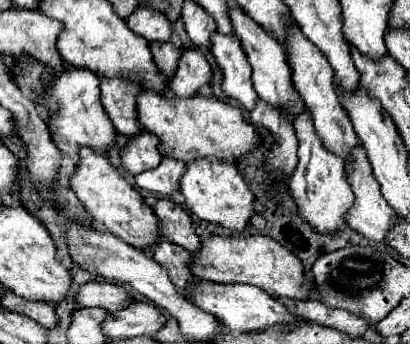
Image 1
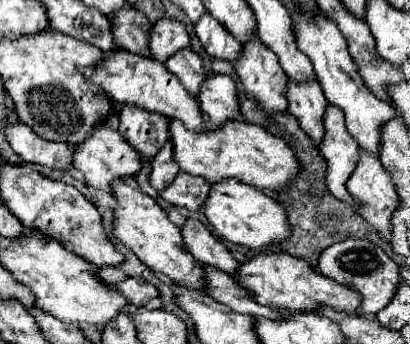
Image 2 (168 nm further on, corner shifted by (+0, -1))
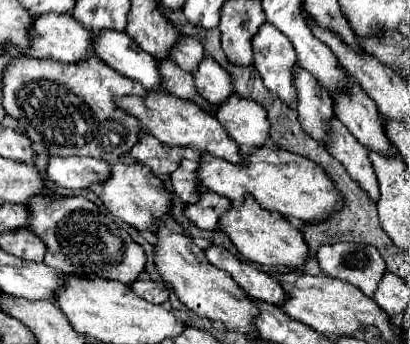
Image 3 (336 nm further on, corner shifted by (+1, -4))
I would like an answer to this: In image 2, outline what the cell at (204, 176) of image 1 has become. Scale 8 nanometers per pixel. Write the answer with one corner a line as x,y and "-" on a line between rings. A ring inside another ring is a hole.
222,179
220,183
212,183
202,209
220,237
230,243
246,245
250,249
262,249
264,245
278,243
280,239
286,239
290,235
290,225
286,221
282,205
258,191
256,187
240,183
238,179

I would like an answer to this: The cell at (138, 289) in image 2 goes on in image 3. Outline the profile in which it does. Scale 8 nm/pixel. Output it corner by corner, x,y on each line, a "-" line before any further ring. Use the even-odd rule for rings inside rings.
137,280
137,282
131,284
131,290
133,290
137,296
141,296
141,298
153,302
153,304
163,304
163,302
169,298
169,288
167,288
163,282

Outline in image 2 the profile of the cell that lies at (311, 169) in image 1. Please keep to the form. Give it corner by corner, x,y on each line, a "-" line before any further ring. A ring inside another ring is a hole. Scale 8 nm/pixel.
288,81
288,111
296,115
302,131
312,139
316,149
324,141
324,111
328,101
318,83
292,83

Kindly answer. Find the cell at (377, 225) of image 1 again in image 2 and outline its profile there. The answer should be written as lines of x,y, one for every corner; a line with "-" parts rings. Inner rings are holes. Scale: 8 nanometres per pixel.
328,107
324,115
324,129
326,135
320,151
328,163
326,187
328,191
332,191
332,195
342,199
342,203
348,203
348,207
360,213
360,209
356,207
356,199
348,195
346,187
348,175
352,175
352,171
356,169
356,159
360,159
360,147
354,137
348,135
348,129
344,125
344,113
340,111
340,107

